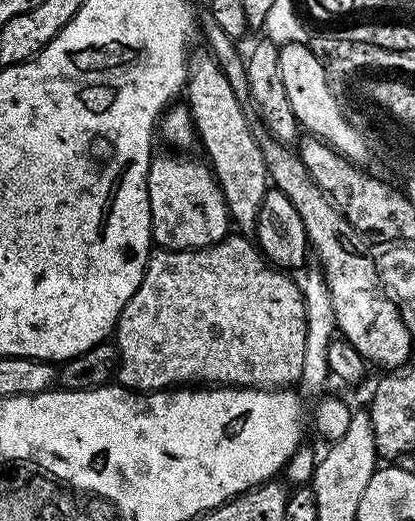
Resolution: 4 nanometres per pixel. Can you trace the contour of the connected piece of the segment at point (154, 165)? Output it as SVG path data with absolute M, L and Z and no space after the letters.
M185 154L158 155L150 161L146 188L150 206L150 234L159 248L188 251L191 247L210 247L232 231L232 220L214 172L205 162L185 159Z

